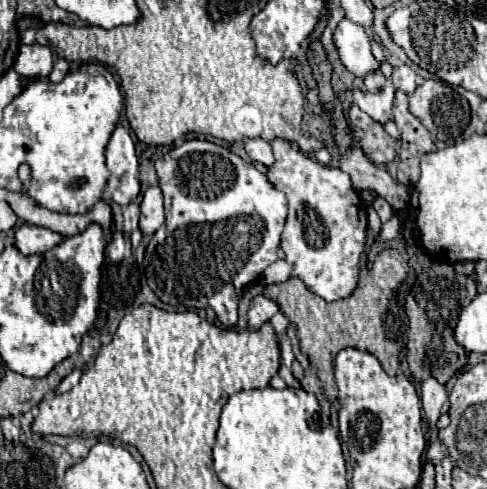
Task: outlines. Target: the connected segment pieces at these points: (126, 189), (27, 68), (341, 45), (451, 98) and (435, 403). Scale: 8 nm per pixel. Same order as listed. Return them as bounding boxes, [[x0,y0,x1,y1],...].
[[107,127,139,205],[13,45,53,79],[335,19,379,77],[409,79,471,143],[421,377,449,423]]

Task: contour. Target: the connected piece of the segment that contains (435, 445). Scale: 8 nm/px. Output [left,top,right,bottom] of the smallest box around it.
[427,441,445,465]

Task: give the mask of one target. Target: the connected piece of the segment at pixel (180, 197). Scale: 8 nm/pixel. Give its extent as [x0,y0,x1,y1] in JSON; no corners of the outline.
[145,139,287,327]

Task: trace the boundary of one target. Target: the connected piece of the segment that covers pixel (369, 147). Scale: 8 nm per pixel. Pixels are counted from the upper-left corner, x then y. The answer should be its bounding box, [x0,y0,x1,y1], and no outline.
[349,105,397,163]

